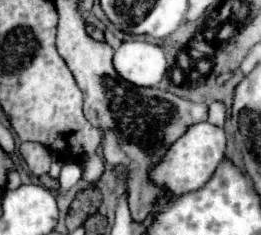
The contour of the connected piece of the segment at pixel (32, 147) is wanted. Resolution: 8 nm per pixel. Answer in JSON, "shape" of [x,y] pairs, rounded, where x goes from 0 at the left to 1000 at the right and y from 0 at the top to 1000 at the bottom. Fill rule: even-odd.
{"shape":[[[84,604],[77,647],[84,647],[84,664],[130,749],[161,749],[192,723],[199,647],[176,621],[161,621],[146,604]]]}

